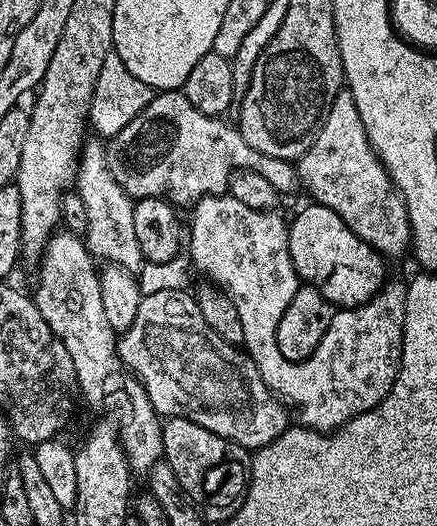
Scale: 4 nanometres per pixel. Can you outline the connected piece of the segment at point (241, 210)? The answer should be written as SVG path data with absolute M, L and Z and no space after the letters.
M228 195L204 197L192 206L191 213L193 222L190 225L188 222L187 225L187 253L191 258L192 268L201 273L209 273L208 280L233 298L239 311L239 319L243 323L244 348L248 356L257 364L265 386L286 406L295 410L296 420L298 417L301 420L298 422L304 428L314 429L316 433L331 433L334 429L340 429L355 415L371 411L388 395L401 366L407 288L404 280L390 280L381 286L380 291L370 301L353 309L338 308L331 319L331 327L327 327L327 335L323 335L316 351L305 361L288 361L283 359L283 355L279 355L277 332L279 319L283 319L283 311L287 311L291 299L295 299L299 278L291 263L286 218L281 218L280 212L277 211L246 207L239 203L239 199Z

